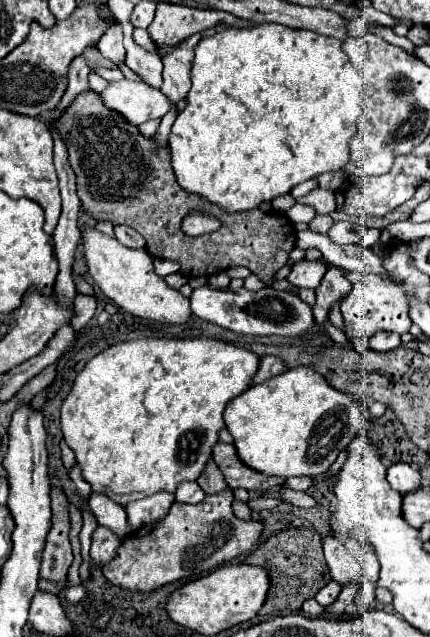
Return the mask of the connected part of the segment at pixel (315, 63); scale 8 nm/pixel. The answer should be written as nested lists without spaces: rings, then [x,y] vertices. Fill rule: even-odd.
[[[258,24],[254,28],[244,28],[244,30],[228,28],[228,30],[216,32],[210,38],[200,40],[196,46],[196,58],[190,74],[192,86],[186,96],[186,106],[178,114],[168,136],[172,168],[180,188],[184,188],[184,192],[188,194],[198,194],[206,198],[210,204],[216,204],[226,212],[246,212],[246,210],[258,208],[262,202],[270,202],[278,196],[288,194],[294,186],[310,178],[316,178],[318,174],[342,170],[350,160],[350,140],[356,134],[356,120],[362,115],[364,93],[360,92],[362,80],[356,68],[350,64],[348,56],[342,52],[340,46],[342,44],[336,38],[328,38],[308,30],[294,30],[282,24]]]

